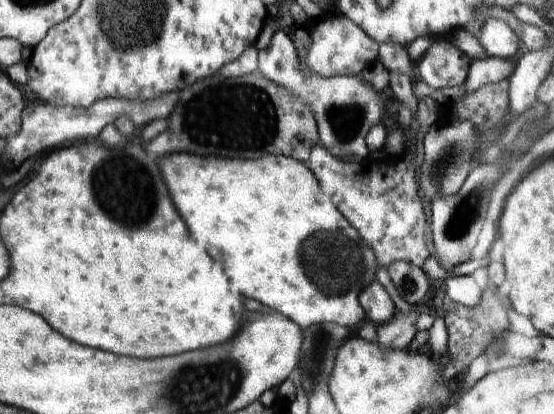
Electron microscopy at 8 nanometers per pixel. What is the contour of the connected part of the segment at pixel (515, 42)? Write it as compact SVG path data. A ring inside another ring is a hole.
M493 17L482 25L479 42L487 55L509 59L519 51L519 40L508 23Z

